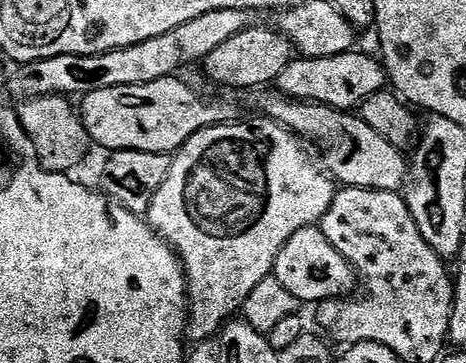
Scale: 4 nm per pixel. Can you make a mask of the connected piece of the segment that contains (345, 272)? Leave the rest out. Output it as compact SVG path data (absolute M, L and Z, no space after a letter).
M317 225L303 227L295 231L291 239L287 239L283 251L279 251L275 259L272 276L277 277L279 283L283 283L283 287L287 287L287 291L291 291L291 295L295 295L299 303L332 303L348 298L354 292L352 289L358 288L359 285L359 278L352 263L343 259L343 255L339 255L335 247L331 247L327 235L323 235L323 231Z

